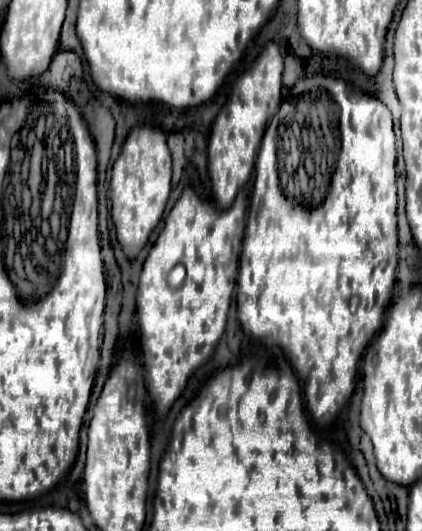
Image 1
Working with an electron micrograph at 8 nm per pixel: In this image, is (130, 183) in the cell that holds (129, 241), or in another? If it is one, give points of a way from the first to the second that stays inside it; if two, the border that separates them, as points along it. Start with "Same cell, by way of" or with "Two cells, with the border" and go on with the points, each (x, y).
Same cell, by way of (117, 212)

